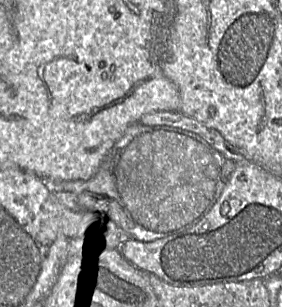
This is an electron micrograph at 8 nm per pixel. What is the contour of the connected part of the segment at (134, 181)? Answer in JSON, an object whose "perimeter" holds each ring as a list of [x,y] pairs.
{"perimeter":[[[134,123],[125,130],[123,135],[111,147],[102,160],[98,171],[92,178],[89,180],[48,181],[47,183],[52,190],[73,193],[77,197],[79,206],[96,218],[100,222],[100,225],[116,227],[137,241],[152,243],[158,240],[176,239],[188,234],[191,230],[198,227],[220,197],[226,182],[235,167],[236,163],[234,161],[225,158],[205,140],[188,130],[170,126],[147,126]]]}

